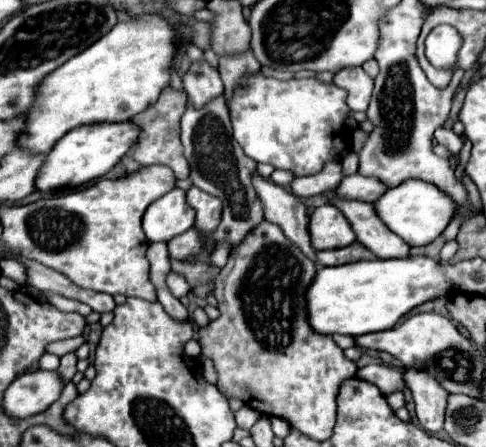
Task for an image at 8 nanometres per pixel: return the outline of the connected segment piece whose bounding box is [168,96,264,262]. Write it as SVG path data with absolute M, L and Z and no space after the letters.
M222 96L214 98L210 104L206 104L202 110L196 110L194 106L186 106L186 112L180 122L182 128L182 144L184 144L184 156L190 162L190 180L194 186L198 186L204 192L210 192L218 196L224 204L222 222L218 228L208 236L210 242L200 234L198 228L190 228L188 232L172 238L168 242L168 250L172 260L184 262L190 256L198 256L206 252L208 248L214 250L220 242L228 242L230 248L236 248L252 228L256 228L264 220L264 208L260 204L260 198L256 196L256 190L252 188L252 172L256 170L256 162L248 156L244 156L244 150L236 140L232 140L232 124L230 124L230 112L226 106L226 100Z

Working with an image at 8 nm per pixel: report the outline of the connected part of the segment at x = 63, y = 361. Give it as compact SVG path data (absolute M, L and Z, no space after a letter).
M70 352L70 354L66 354L66 356L60 358L60 368L58 368L58 372L60 372L60 376L62 376L64 382L70 382L72 376L76 374L76 362L78 362L78 358L76 358L74 352Z

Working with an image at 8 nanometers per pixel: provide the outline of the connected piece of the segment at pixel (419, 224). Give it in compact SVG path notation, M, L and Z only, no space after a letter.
M406 180L404 184L390 188L382 198L374 202L374 206L376 206L380 220L394 234L404 238L410 246L426 246L434 242L444 232L444 228L450 224L452 216L456 214L456 206L452 204L452 200L448 200L448 196L440 192L440 188L424 180Z

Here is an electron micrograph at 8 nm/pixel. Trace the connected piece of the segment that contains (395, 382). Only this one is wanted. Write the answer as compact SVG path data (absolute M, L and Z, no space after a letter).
M370 364L370 366L358 368L356 376L358 376L360 380L368 380L368 382L376 384L384 396L388 396L388 394L392 394L392 392L404 388L402 372L400 372L398 368L392 368L392 366Z

